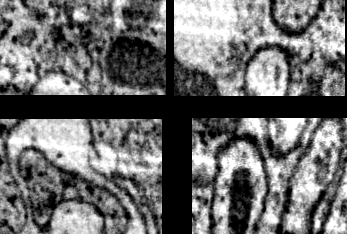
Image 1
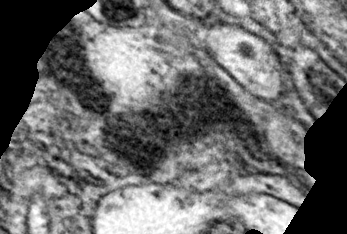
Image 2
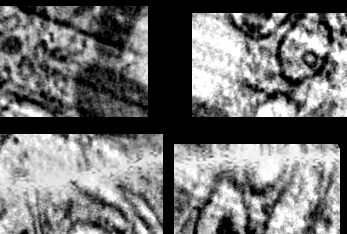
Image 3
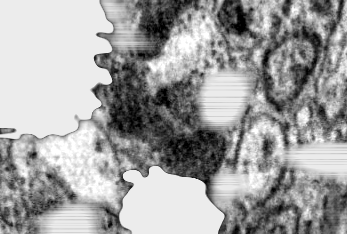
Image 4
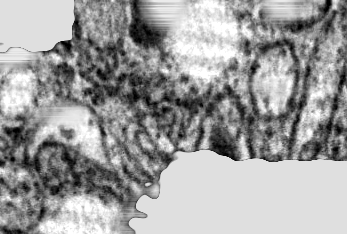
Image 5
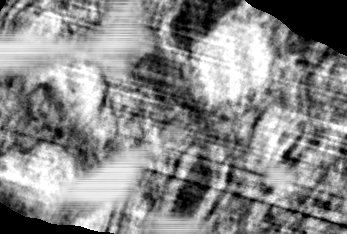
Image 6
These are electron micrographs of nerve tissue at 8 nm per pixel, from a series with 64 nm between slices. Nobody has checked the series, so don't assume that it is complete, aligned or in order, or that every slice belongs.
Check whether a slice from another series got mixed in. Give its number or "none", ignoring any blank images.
none

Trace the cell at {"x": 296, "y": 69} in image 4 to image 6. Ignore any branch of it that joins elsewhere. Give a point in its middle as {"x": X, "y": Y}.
{"x": 340, "y": 75}

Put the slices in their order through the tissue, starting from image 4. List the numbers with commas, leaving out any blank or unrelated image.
4, 2, 3, 1, 6, 5

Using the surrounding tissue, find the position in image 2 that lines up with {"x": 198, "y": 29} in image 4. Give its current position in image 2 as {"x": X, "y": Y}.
{"x": 111, "y": 50}

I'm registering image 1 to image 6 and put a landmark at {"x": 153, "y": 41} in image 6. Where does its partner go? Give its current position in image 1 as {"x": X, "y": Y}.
{"x": 114, "y": 35}

